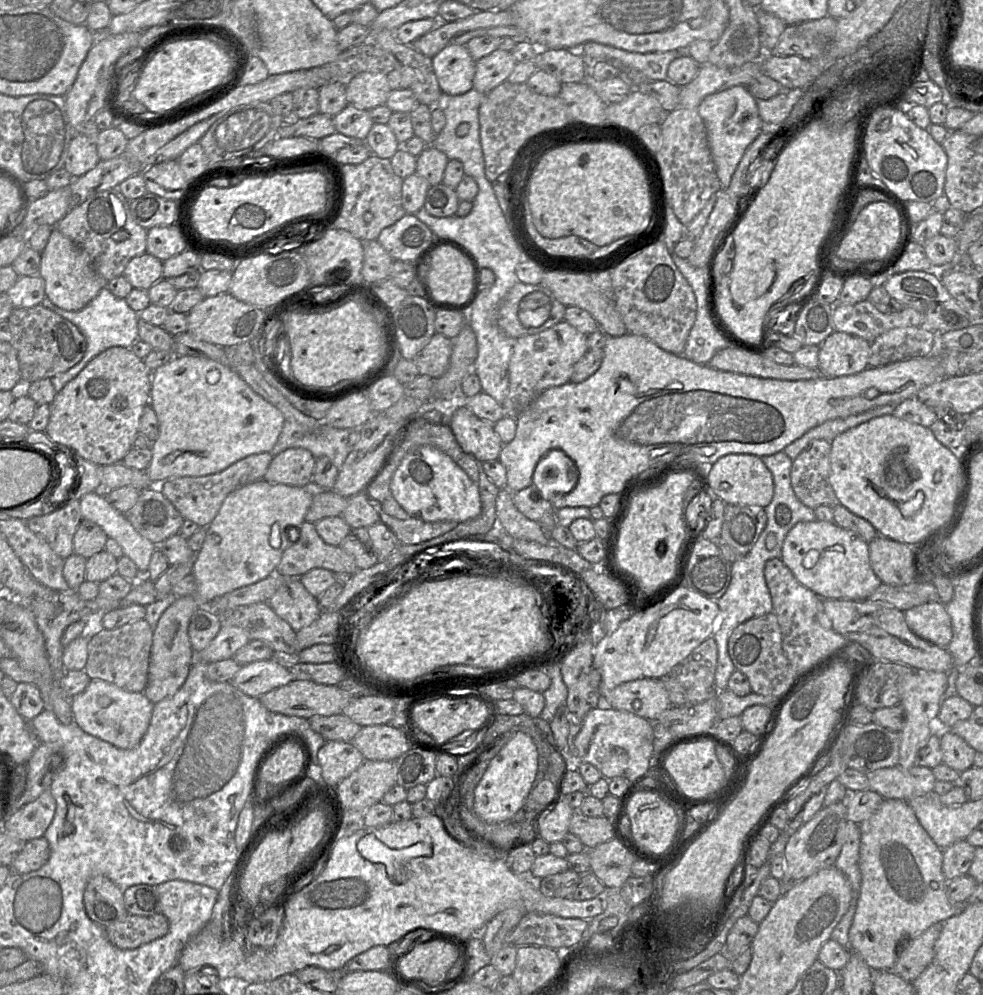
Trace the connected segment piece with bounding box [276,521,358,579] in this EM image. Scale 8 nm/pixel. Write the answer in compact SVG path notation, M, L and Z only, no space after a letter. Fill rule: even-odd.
M304 521L300 527L289 528L288 538L290 546L284 551L276 569L279 576L299 579L316 568L349 574L358 570L352 555L322 540L315 523Z

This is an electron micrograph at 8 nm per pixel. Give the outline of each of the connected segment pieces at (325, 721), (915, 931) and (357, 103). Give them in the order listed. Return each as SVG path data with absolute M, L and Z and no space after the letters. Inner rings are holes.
M342 713L331 716L315 715L308 721L311 728L326 741L351 742L362 728Z
M884 799L877 811L868 819L859 824L860 828L860 849L859 849L859 868L861 872L861 887L857 901L855 915L852 925L849 929L849 949L858 954L872 971L890 971L896 963L896 946L897 942L905 937L912 938L921 934L935 923L945 922L950 917L961 913L967 903L952 903L947 896L947 885L943 870L943 850L939 848L926 830L922 827L917 819L915 812L909 806L907 801L896 799Z
M363 72L345 81L348 105L371 110L384 105L391 92L386 72Z

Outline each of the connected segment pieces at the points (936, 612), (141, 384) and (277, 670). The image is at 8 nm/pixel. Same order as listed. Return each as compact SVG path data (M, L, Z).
M927 602L914 606L904 612L909 629L920 638L940 647L947 647L952 639L952 625L946 605L939 602Z
M130 348L106 349L56 393L45 433L98 466L122 462L133 448L143 410L150 404L152 372Z
M261 660L241 666L231 682L244 694L259 698L293 681L293 675L281 660Z

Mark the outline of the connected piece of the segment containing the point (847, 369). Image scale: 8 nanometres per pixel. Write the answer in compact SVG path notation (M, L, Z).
M833 331L819 344L818 370L823 377L857 374L867 367L871 342L856 335Z

